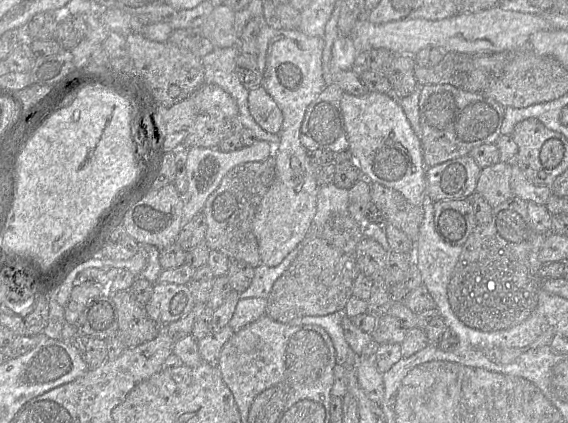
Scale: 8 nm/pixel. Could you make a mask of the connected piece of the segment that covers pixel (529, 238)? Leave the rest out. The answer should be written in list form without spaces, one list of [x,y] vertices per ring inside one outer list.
[[[512,196],[492,210],[489,223],[477,225],[462,246],[448,283],[448,301],[467,327],[483,332],[514,327],[535,311],[541,290],[539,252],[544,236],[534,230],[527,202]]]

